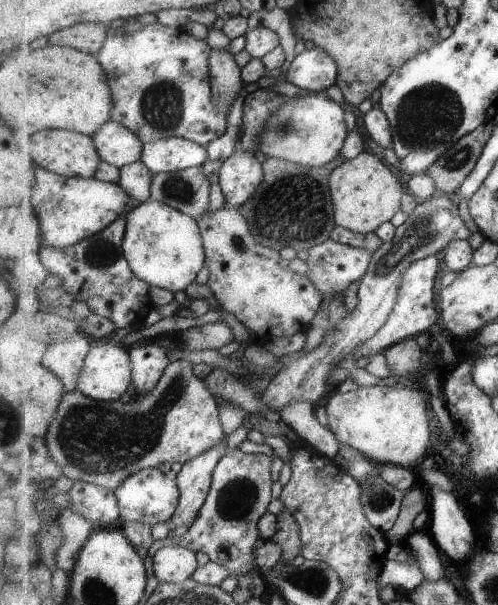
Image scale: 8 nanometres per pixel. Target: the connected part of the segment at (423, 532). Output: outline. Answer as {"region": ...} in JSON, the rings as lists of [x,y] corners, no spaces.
{"region":[[[427,526],[414,530],[405,543],[418,557],[418,563],[426,581],[438,583],[446,575],[444,561],[440,557],[441,550],[430,535]]]}

